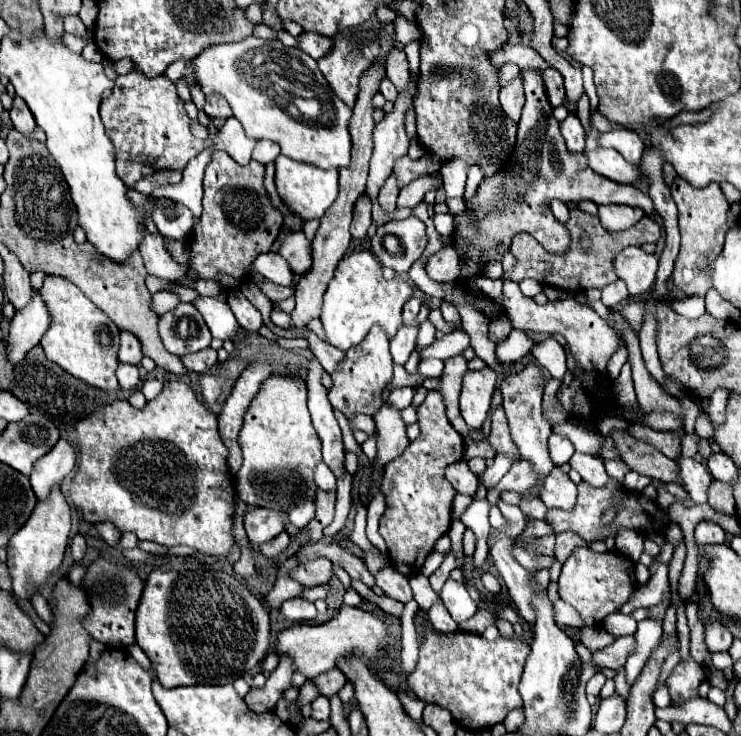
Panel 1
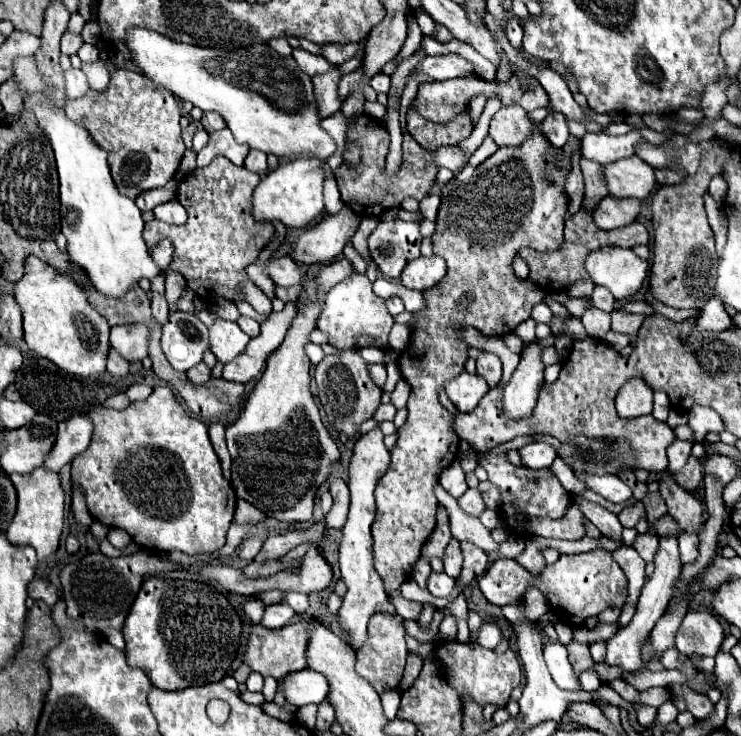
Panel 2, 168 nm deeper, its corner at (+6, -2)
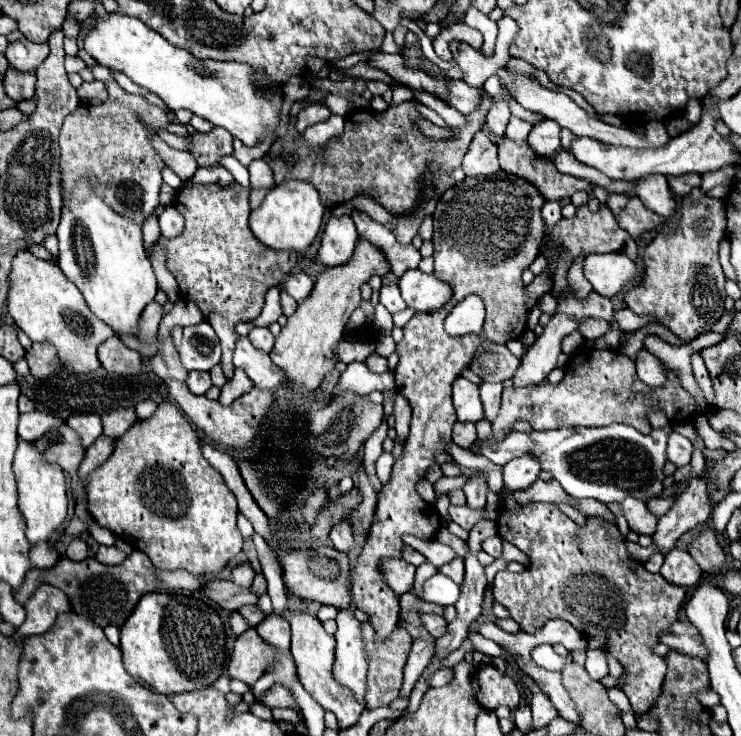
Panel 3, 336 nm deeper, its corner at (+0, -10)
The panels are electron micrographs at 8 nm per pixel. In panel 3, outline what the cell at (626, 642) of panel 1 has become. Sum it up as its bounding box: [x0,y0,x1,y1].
[654,476,712,554]

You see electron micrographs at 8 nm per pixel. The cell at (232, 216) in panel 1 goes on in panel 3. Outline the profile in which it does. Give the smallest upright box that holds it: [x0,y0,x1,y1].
[162,182,298,380]

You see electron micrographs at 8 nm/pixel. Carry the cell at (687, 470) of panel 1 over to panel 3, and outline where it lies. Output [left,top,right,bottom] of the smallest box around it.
[668,432,692,466]

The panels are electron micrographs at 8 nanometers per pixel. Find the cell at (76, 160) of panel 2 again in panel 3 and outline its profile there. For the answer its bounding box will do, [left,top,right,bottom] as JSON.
[58,180,156,336]

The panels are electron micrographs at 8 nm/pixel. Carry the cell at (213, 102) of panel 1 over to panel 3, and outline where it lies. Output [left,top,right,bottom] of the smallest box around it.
[188,128,234,168]

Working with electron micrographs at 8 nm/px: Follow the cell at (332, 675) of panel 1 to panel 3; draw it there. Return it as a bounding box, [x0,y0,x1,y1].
[256,684,296,708]

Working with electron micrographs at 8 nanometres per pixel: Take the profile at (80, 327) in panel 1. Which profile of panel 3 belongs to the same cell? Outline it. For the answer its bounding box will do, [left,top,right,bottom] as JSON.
[8,250,114,374]

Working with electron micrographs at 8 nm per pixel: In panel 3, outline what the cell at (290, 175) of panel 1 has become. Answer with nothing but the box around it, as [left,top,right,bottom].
[250,180,324,250]

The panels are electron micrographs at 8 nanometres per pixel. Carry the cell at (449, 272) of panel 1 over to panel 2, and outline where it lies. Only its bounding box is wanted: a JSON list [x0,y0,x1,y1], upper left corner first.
[402,254,446,290]

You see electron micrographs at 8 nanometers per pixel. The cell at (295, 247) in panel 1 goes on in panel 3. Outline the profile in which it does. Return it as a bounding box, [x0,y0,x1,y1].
[318,216,358,266]

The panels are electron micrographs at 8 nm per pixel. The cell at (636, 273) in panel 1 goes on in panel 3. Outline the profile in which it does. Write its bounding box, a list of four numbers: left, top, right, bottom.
[584,252,636,298]

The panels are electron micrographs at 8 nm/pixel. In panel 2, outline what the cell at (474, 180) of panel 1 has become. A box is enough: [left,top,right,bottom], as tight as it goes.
[468,136,498,168]

